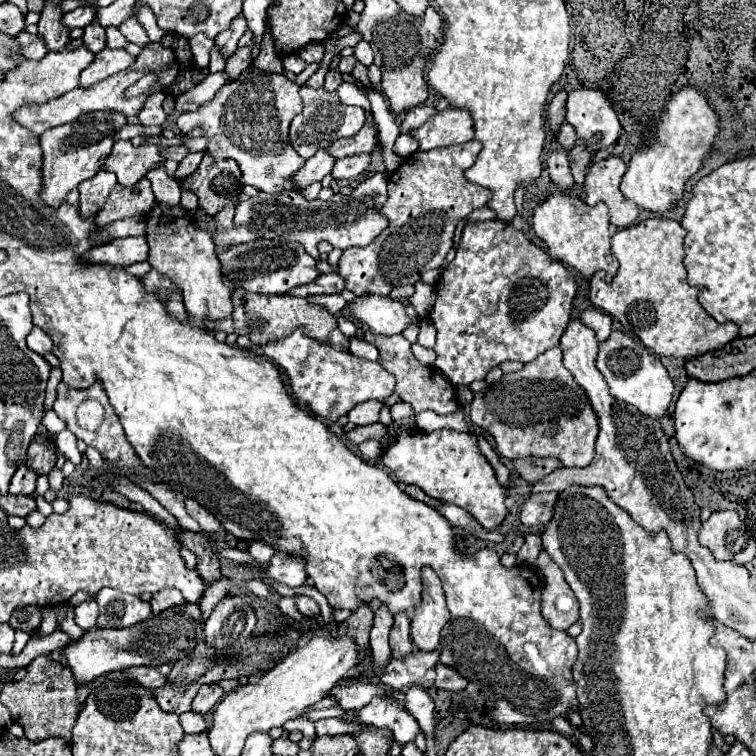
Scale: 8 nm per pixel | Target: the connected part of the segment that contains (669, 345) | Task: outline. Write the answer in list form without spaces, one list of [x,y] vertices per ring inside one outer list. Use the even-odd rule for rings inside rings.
[[[653,217],[631,225],[627,229],[619,229],[611,239],[611,251],[619,261],[619,271],[611,283],[603,279],[589,279],[589,299],[597,309],[603,309],[611,317],[615,317],[627,335],[637,335],[647,349],[657,353],[659,357],[699,357],[703,353],[715,351],[737,337],[735,323],[719,325],[707,311],[699,305],[697,287],[689,287],[683,265],[683,237],[685,231],[677,221],[665,217]]]

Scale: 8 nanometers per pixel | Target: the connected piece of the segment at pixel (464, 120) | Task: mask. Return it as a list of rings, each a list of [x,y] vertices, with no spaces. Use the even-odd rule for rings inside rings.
[[[447,107],[445,111],[439,111],[431,119],[427,119],[425,125],[411,131],[411,135],[419,141],[419,149],[423,151],[467,143],[475,135],[471,111]]]

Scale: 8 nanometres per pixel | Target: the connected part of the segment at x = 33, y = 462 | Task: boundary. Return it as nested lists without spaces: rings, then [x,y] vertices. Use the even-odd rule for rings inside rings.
[[[47,431],[37,433],[27,451],[27,465],[35,469],[35,473],[45,475],[55,467],[55,461],[57,461],[57,449],[53,435]]]

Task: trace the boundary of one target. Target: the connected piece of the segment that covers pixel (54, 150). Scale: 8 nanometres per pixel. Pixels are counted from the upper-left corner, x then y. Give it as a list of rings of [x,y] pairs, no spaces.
[[[93,111],[91,115],[79,117],[75,123],[53,127],[41,135],[43,147],[43,191],[41,197],[51,205],[59,207],[65,195],[75,189],[81,181],[91,179],[103,169],[105,157],[111,153],[115,133],[127,125],[127,117],[117,111]]]

